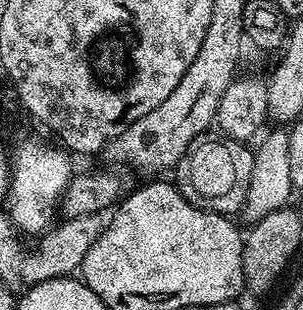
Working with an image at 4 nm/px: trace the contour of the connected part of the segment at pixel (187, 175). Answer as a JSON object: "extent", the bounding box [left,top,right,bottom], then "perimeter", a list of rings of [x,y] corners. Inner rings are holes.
{"extent":[174,131,254,215],"perimeter":[[[209,131],[182,155],[174,170],[174,184],[190,204],[199,209],[225,215],[239,214],[250,191],[250,175],[254,171],[254,152],[245,142]]]}

